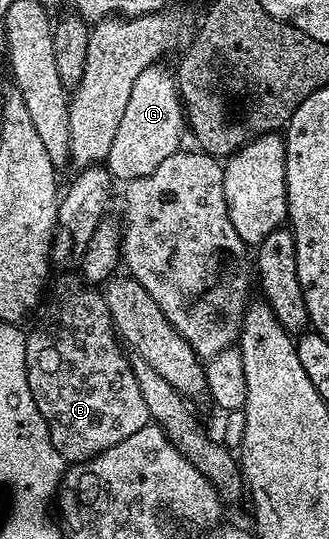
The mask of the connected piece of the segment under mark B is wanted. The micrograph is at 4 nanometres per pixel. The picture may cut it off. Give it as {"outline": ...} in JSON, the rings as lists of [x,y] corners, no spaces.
{"outline":[[[78,285],[67,286],[64,288],[63,294],[55,294],[52,296],[51,303],[48,304],[47,311],[43,314],[43,319],[32,330],[29,330],[27,334],[27,347],[25,348],[29,392],[33,392],[33,400],[41,412],[45,424],[49,428],[49,436],[53,440],[53,448],[57,448],[57,452],[63,457],[64,463],[67,464],[84,462],[101,452],[105,452],[105,448],[113,448],[113,444],[121,444],[121,440],[129,440],[129,436],[133,436],[133,432],[141,432],[141,428],[149,425],[149,419],[151,417],[149,408],[145,408],[145,400],[141,396],[141,388],[137,388],[137,376],[133,376],[128,355],[126,353],[123,355],[124,347],[121,345],[120,339],[115,333],[114,326],[111,325],[109,308],[105,304],[102,293],[90,285]]]}

